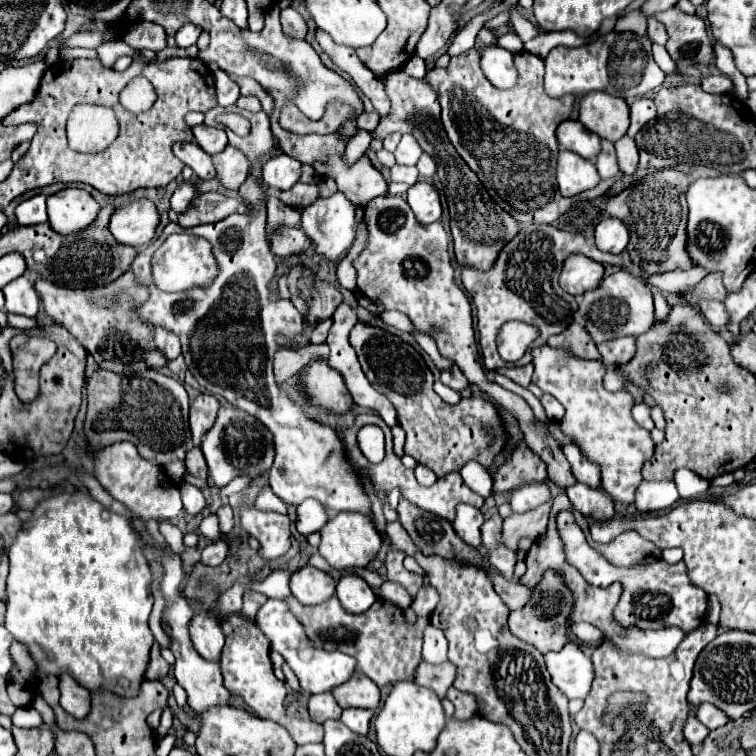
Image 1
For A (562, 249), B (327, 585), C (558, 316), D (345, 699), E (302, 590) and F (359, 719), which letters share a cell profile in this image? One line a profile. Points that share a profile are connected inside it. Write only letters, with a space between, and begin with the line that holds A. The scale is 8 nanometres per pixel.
A C
B E
D
F

